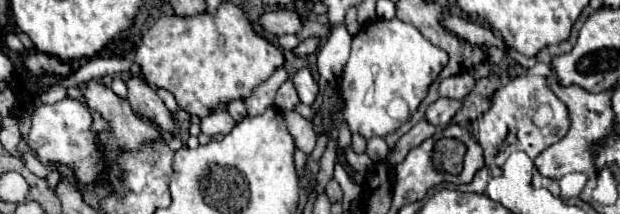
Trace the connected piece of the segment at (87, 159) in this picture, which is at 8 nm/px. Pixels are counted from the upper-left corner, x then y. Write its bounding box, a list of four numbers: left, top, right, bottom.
[27,97,103,185]

